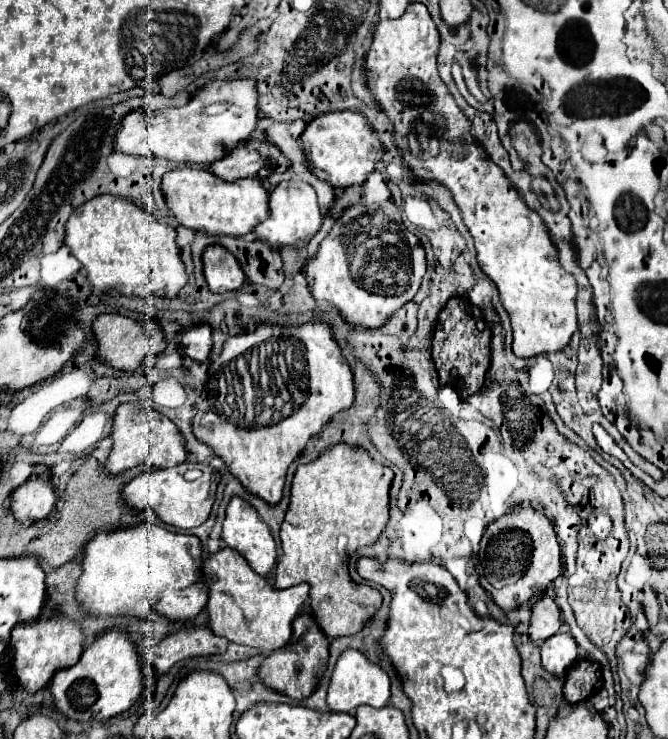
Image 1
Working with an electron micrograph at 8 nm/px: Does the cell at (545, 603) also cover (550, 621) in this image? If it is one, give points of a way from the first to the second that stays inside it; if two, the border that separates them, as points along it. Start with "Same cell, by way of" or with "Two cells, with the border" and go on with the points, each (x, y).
Same cell, by way of (550, 612)

